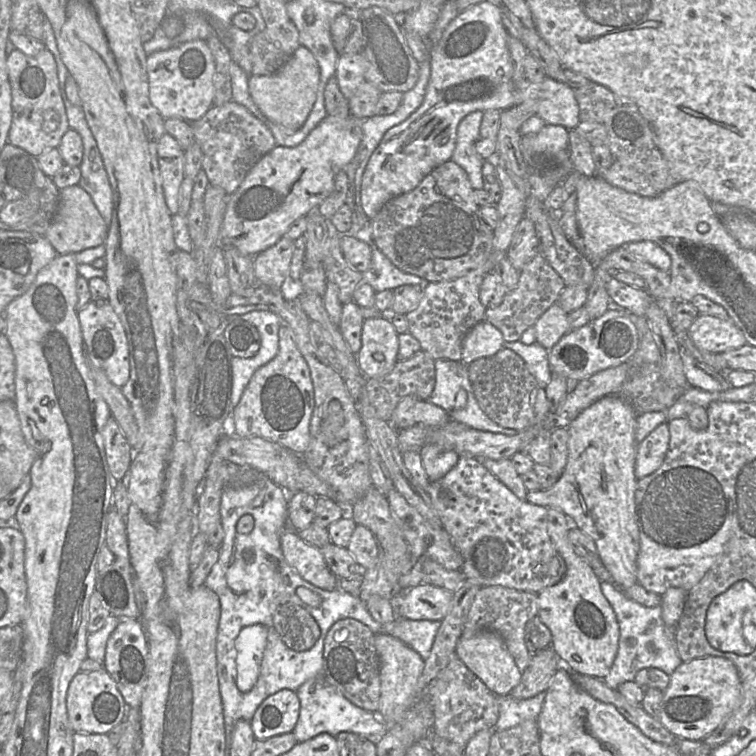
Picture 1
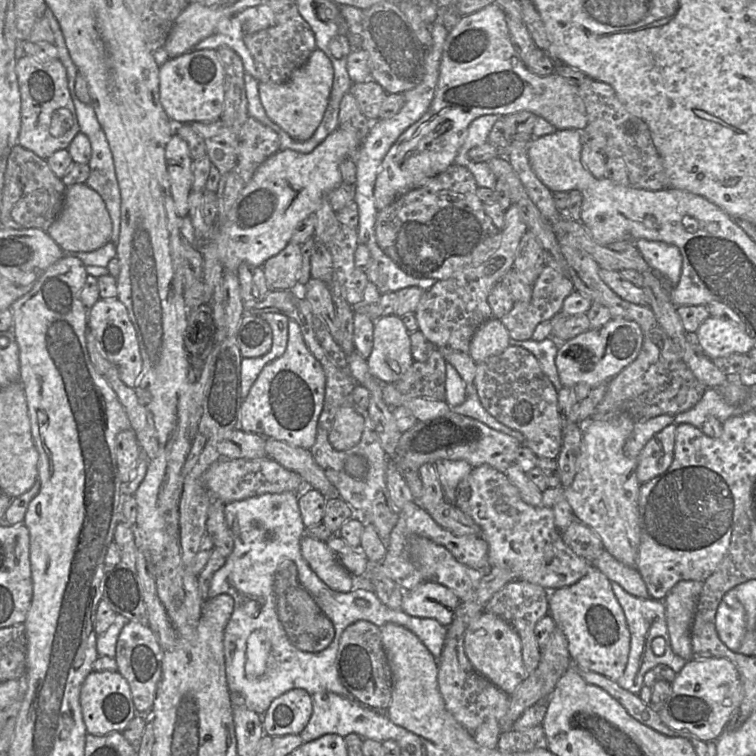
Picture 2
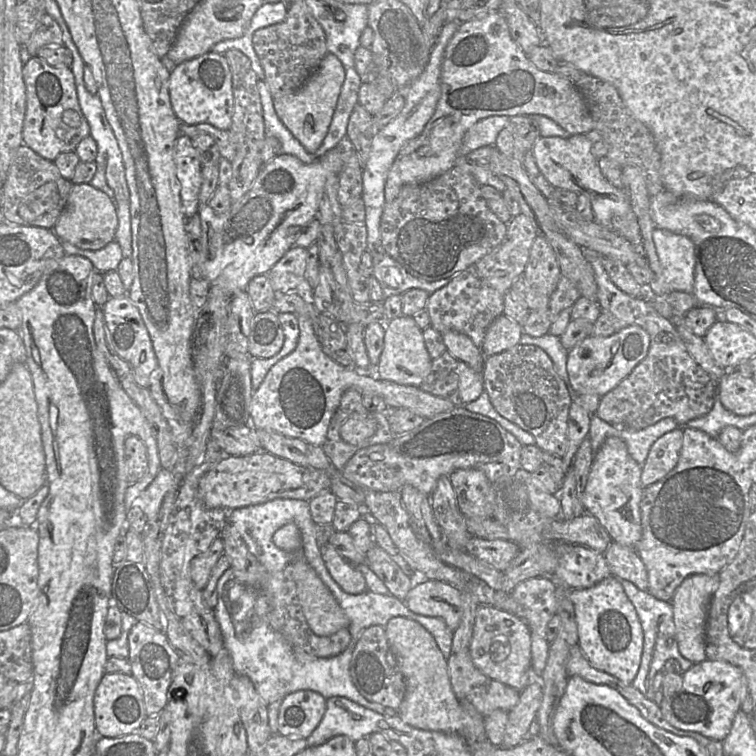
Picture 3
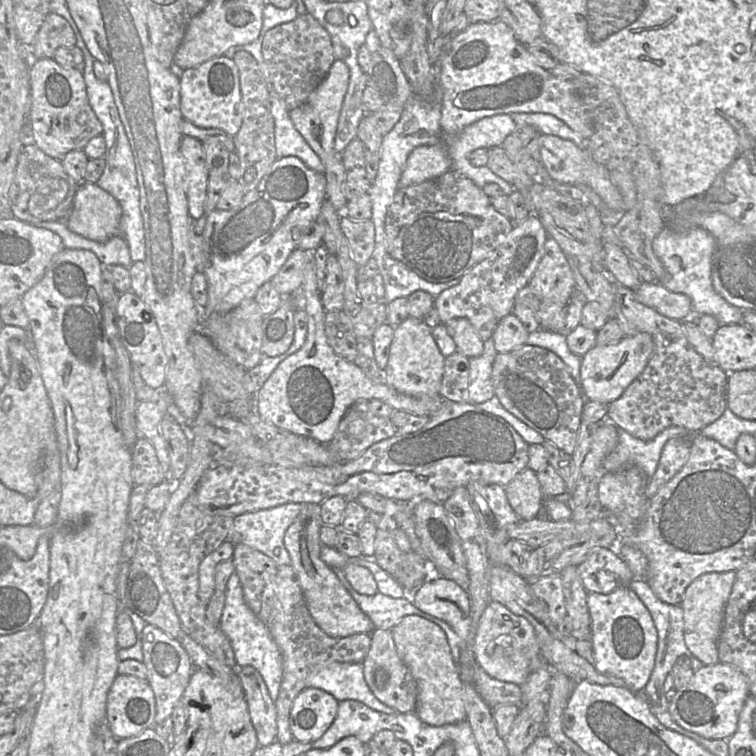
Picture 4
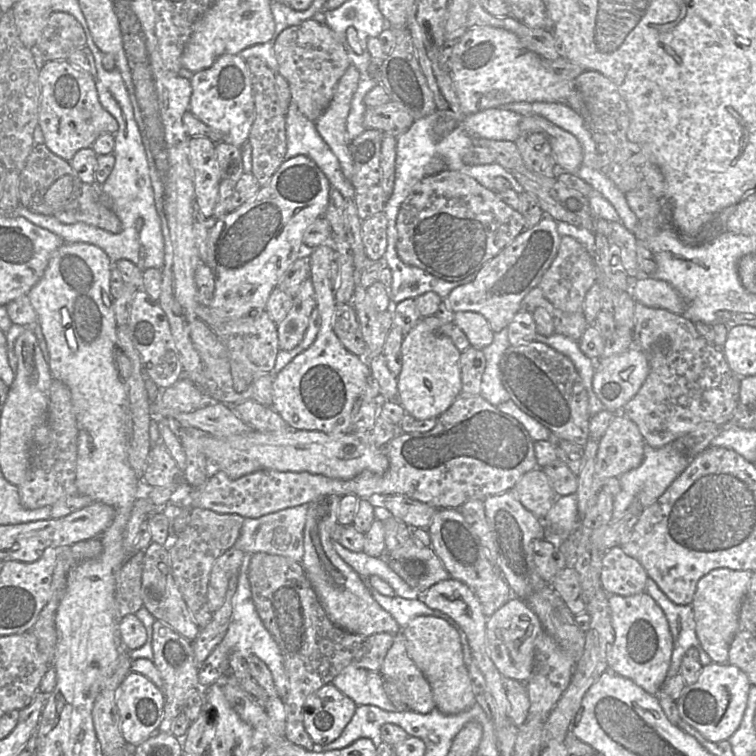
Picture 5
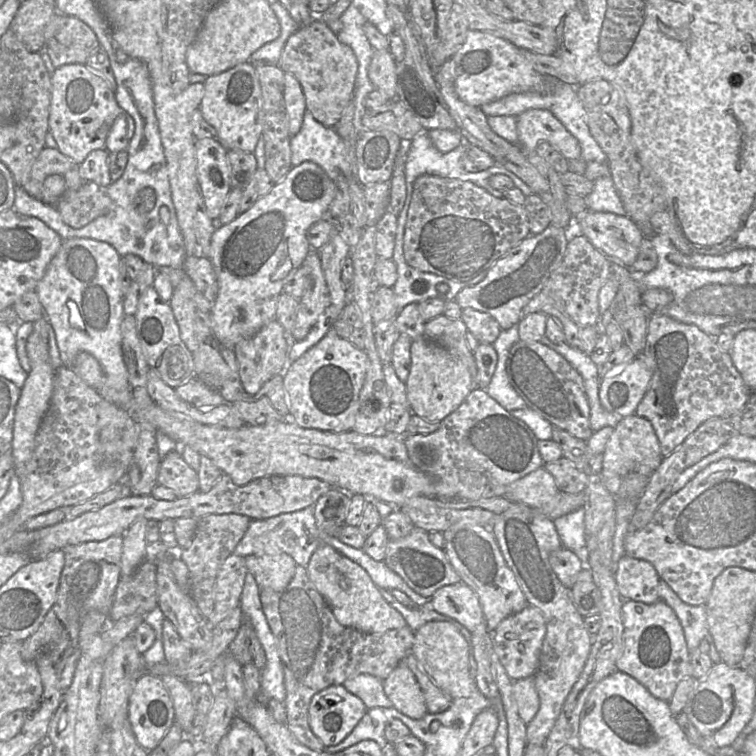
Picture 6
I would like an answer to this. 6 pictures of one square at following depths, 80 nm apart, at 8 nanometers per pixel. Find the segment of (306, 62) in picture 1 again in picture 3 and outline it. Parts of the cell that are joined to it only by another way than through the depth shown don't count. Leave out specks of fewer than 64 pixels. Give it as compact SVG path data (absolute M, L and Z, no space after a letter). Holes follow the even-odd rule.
M328 53L298 91L273 99L279 119L308 152L315 153L322 145L344 80L345 69L341 61L335 55Z

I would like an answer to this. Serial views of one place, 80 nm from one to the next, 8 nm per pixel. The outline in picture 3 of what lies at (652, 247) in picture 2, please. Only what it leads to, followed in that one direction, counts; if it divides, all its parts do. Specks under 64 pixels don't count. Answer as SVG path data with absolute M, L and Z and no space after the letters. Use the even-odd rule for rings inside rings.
M655 229L652 239L664 277L672 291L693 293L695 254L692 241L662 229Z

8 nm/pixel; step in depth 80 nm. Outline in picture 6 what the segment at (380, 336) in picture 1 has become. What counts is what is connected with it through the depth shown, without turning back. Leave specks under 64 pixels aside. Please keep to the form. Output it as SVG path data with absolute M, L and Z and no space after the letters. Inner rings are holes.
M426 337L413 339L410 353L411 363L405 381L408 409L429 422L441 422L475 389L474 377L459 357Z

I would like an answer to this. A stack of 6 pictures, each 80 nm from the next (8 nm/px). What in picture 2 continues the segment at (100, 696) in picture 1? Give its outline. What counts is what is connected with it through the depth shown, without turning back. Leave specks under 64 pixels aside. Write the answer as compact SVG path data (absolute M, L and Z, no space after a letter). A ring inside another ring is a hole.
M92 671L81 687L80 705L86 730L92 735L122 732L137 715L130 686L116 671Z

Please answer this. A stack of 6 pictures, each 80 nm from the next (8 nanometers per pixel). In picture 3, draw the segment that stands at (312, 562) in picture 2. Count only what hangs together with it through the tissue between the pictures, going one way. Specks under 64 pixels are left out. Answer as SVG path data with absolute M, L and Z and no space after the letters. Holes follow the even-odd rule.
M316 541L316 545L331 577L342 590L352 594L367 591L364 575L355 564L339 555L329 543Z

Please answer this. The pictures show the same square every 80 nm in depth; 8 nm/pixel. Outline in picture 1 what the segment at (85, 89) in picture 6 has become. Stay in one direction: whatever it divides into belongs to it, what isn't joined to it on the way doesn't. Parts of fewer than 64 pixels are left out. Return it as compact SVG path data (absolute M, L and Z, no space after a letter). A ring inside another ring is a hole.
M12 48L7 56L7 70L12 96L12 122L8 143L35 157L58 148L70 126L54 55L45 49L37 55L28 56Z

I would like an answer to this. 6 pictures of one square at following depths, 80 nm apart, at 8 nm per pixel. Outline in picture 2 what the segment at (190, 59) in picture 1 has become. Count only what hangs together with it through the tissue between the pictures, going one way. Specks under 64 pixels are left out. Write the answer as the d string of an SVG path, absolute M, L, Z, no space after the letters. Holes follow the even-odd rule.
M199 49L170 58L159 69L160 102L175 124L214 122L224 110L224 68L216 50Z

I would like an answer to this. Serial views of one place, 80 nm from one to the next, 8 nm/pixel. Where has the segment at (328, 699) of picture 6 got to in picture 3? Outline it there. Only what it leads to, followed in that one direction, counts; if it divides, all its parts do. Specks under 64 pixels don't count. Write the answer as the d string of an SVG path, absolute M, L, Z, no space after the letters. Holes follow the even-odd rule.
M297 690L282 698L276 721L276 733L307 739L321 722L327 698L319 692Z

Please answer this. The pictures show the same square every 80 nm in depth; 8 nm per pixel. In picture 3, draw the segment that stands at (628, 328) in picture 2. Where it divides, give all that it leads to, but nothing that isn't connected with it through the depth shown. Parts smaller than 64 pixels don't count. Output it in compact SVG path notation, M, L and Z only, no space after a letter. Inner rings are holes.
M630 325L608 337L585 338L568 351L567 377L569 389L575 395L602 397L615 388L646 357L650 346L649 334L640 326Z

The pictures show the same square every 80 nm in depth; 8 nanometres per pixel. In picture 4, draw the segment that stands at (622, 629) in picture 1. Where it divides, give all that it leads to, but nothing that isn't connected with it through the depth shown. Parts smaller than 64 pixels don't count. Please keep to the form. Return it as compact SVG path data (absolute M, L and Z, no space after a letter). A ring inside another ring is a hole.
M633 579L629 583L628 588L638 596L638 598L642 601L642 603L650 612L658 636L655 666L651 674L650 680L642 694L650 703L657 706L659 710L665 713L669 713L670 697L666 696L666 679L668 676L672 676L671 672L678 657L692 656L684 642L683 610L680 605L667 604L661 601L654 594L646 580Z

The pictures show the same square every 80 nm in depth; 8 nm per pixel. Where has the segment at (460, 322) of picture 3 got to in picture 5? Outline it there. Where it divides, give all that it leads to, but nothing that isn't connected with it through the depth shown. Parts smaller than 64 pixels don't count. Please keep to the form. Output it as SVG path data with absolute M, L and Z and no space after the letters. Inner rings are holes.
M544 216L537 225L524 230L509 246L488 261L471 283L453 289L443 303L454 313L471 311L483 315L494 333L507 328L514 316L519 312L523 298L538 286L543 275L550 268L559 251L562 237L559 232L559 224L552 218Z

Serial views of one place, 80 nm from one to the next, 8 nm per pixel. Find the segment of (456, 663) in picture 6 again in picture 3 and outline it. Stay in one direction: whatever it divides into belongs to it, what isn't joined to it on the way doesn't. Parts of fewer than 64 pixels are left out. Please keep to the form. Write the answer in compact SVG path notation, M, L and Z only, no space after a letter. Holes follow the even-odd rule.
M405 617L392 618L384 629L389 649L406 684L405 696L396 715L415 728L458 734L465 739L465 711L452 689L447 657L433 636L421 624Z

